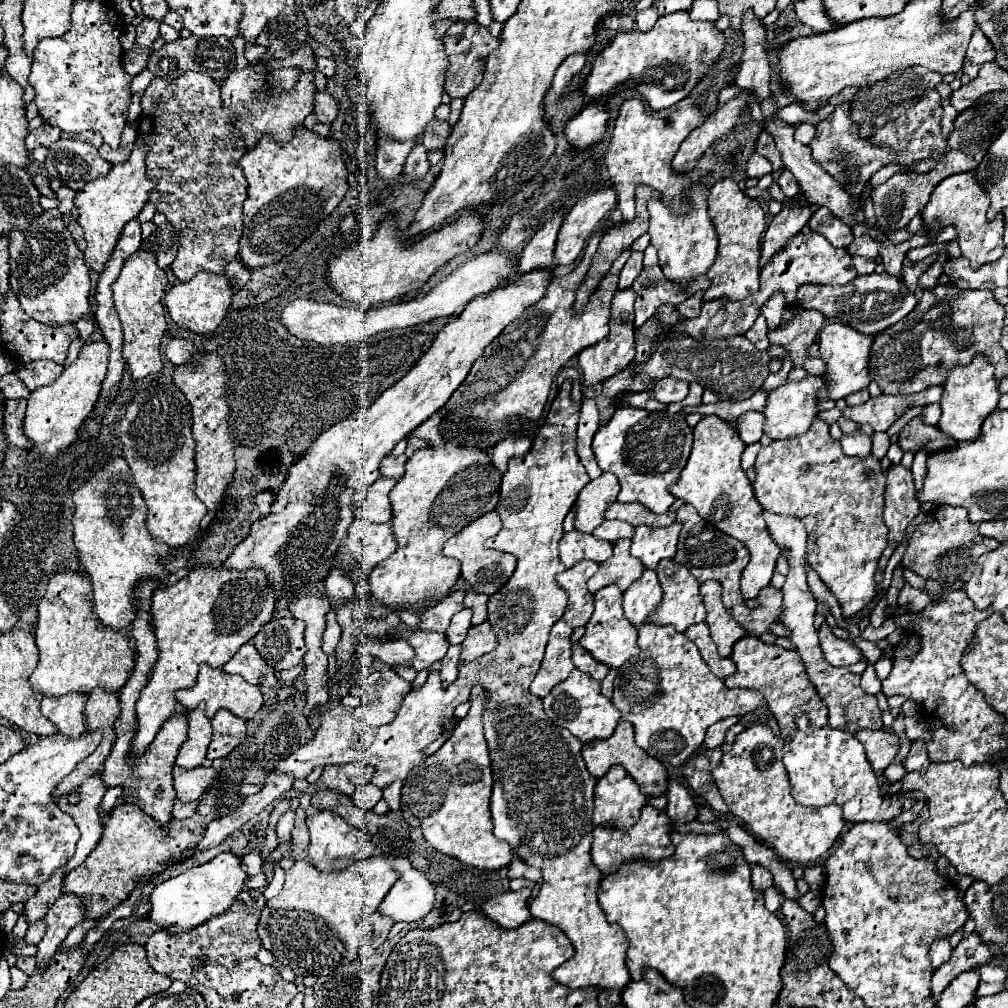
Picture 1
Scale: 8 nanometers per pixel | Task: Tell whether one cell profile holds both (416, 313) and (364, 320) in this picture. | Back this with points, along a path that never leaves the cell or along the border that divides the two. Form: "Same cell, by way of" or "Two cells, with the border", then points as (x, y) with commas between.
Same cell, by way of (390, 320)

